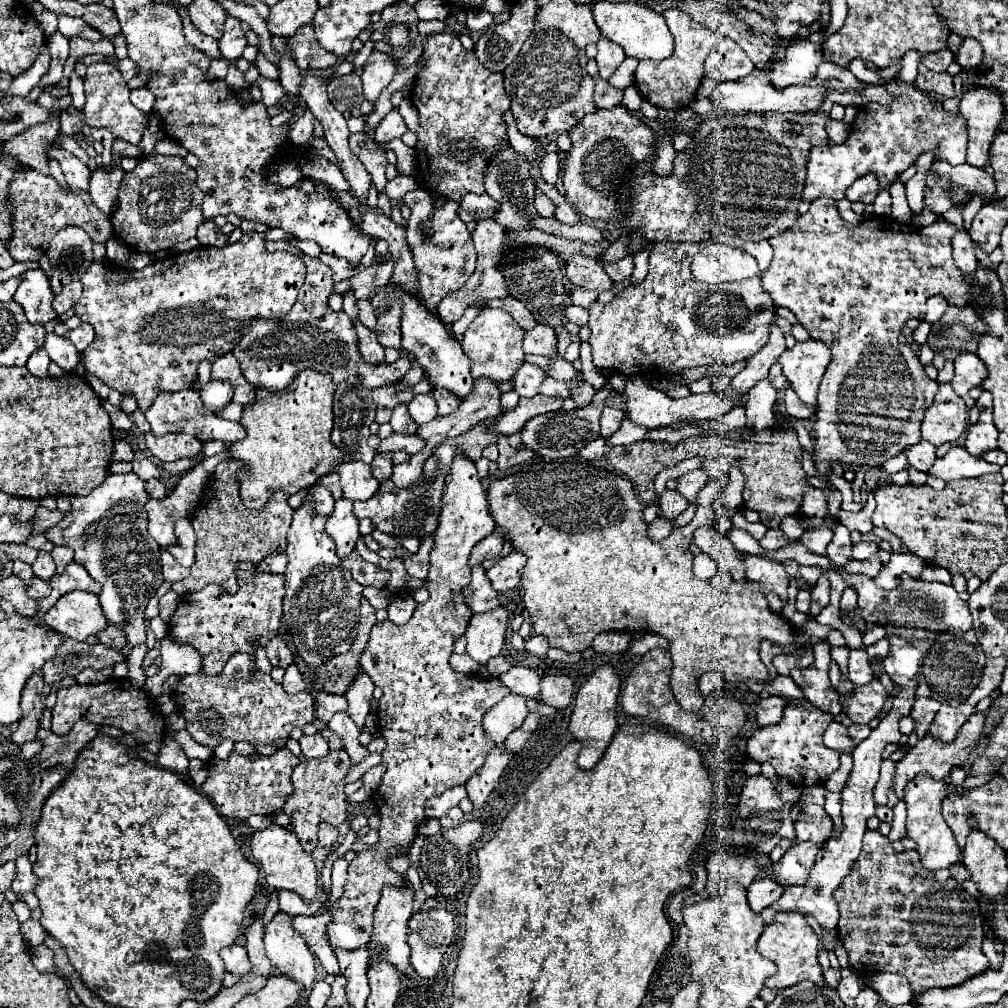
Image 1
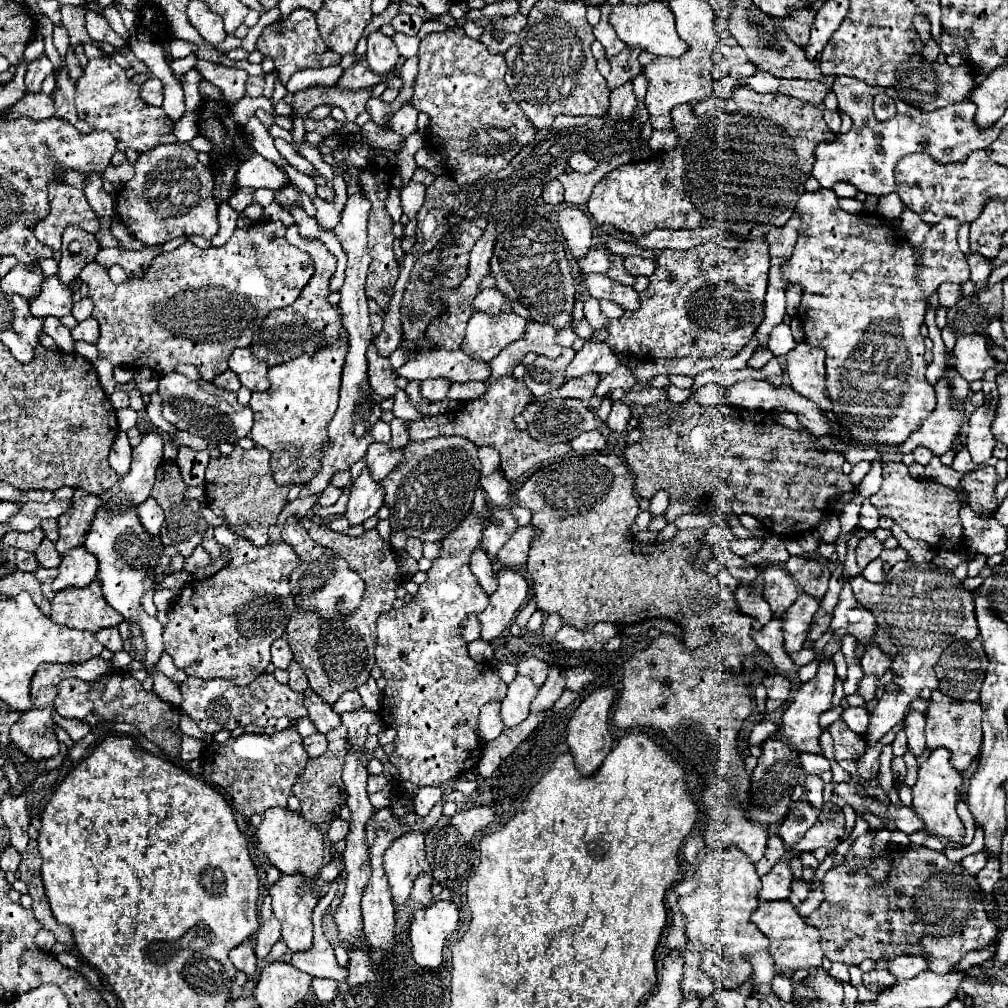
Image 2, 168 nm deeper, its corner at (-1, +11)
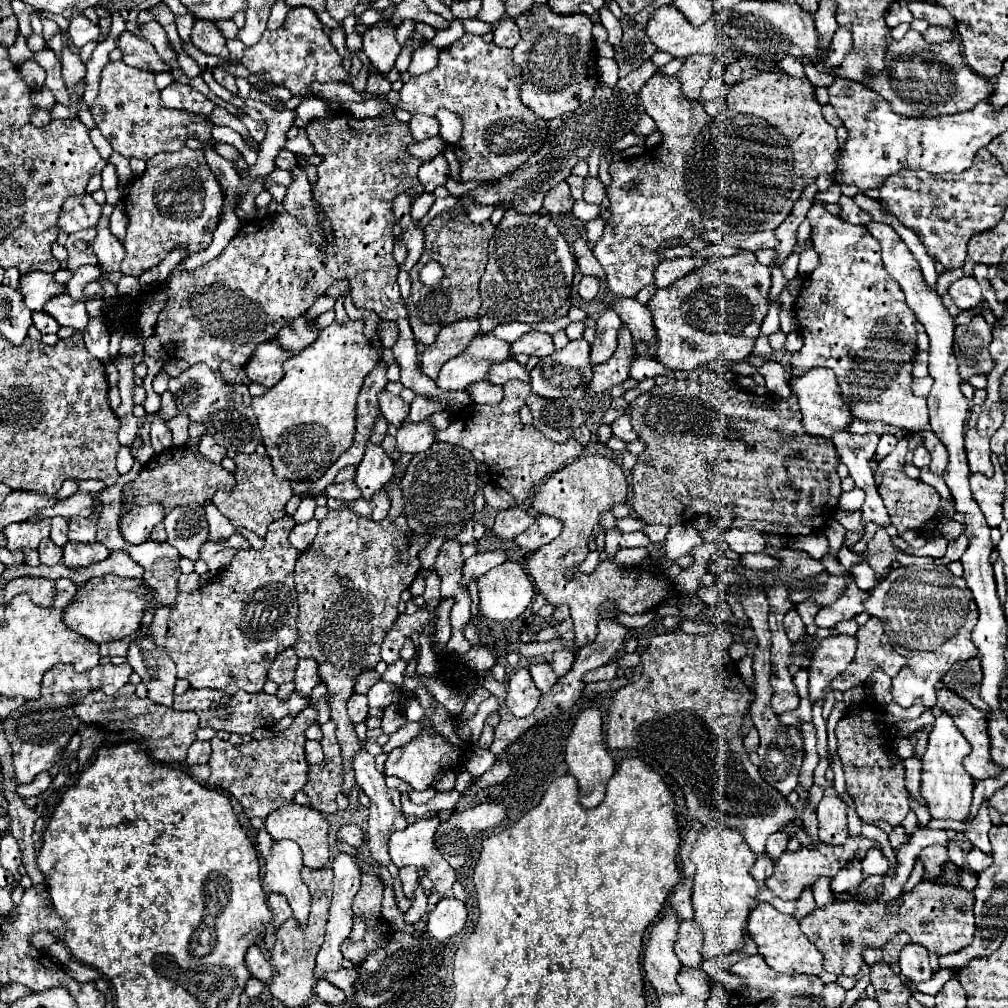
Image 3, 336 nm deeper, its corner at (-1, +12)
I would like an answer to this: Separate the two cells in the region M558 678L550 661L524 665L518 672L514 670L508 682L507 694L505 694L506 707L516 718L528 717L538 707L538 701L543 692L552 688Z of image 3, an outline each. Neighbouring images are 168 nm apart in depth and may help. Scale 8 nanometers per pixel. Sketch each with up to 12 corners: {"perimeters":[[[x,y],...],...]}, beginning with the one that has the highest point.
{"perimeters":[[[550,661],[527,666],[534,684],[546,692],[558,681]],[[527,666],[514,670],[505,694],[506,707],[526,718],[543,692]]]}

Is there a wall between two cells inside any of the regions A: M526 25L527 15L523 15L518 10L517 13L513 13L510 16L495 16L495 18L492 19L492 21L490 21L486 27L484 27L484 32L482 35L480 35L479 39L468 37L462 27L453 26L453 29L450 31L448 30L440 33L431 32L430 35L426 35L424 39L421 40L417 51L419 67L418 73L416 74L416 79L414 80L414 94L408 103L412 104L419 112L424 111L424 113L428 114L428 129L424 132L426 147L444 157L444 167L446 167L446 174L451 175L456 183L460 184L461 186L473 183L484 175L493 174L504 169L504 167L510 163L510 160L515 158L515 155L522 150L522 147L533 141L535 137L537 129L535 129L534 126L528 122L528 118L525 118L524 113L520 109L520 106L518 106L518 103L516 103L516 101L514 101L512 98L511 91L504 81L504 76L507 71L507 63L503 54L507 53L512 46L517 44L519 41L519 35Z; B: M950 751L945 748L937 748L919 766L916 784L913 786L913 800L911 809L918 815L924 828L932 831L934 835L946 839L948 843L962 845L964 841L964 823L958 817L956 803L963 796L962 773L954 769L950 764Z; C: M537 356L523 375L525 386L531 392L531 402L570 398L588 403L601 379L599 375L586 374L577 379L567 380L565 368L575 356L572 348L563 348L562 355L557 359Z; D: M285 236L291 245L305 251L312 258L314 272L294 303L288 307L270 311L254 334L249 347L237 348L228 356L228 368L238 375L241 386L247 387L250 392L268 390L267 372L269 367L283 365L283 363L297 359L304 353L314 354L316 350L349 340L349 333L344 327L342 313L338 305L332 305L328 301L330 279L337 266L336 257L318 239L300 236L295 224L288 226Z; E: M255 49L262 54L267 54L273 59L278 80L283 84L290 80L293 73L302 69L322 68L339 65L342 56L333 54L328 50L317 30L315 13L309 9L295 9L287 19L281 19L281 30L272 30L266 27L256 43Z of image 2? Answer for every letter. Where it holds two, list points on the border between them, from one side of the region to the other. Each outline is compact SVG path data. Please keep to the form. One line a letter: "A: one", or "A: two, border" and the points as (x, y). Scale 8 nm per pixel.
A: two, border (477, 40), (489, 51), (502, 54)
B: one
C: two, border (567, 382), (539, 396), (531, 396)
D: two, border (249, 347), (251, 355), (265, 362), (268, 368)
E: one

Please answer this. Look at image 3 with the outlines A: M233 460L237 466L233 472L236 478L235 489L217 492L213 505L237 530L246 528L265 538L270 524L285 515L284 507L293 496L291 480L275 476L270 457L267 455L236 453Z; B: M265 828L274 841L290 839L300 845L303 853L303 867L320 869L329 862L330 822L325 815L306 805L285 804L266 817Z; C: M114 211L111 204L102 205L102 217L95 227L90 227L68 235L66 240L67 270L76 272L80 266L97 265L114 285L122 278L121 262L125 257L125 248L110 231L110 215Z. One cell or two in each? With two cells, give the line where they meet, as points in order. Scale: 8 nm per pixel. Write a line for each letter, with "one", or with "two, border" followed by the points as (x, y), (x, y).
A: one
B: one
C: two, border (96, 227), (92, 248), (97, 264)

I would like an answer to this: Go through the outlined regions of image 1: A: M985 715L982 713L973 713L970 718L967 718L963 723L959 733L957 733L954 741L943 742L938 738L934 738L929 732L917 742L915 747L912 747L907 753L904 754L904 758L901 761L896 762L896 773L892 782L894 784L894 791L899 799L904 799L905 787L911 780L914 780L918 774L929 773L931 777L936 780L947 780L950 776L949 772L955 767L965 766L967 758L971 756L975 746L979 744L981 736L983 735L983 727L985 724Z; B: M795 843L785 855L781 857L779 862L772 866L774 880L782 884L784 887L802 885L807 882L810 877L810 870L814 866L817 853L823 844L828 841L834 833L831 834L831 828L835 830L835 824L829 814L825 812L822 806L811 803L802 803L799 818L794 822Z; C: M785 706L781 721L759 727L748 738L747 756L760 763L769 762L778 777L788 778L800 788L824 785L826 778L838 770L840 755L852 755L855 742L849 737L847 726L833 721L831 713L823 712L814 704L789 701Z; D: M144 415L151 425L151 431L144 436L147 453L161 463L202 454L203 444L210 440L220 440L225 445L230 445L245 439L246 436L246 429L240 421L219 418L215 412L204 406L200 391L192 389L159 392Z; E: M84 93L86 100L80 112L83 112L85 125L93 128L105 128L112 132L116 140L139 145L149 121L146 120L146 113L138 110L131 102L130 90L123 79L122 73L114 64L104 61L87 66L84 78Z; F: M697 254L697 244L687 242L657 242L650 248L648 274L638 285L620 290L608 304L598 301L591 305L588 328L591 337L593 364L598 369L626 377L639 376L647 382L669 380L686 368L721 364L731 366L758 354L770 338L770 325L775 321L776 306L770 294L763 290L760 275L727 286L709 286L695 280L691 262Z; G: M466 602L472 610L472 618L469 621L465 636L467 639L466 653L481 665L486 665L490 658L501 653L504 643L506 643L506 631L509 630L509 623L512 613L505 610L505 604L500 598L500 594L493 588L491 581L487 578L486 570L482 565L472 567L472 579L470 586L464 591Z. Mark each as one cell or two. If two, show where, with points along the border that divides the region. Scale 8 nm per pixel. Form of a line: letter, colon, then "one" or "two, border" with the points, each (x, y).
A: one
B: two, border (795, 842), (808, 840), (822, 844)
C: two, border (832, 721), (824, 730), (822, 740), (828, 747), (840, 754)
D: two, border (150, 432), (155, 435), (187, 433), (202, 444)
E: one
F: one
G: two, border (501, 603), (485, 613), (472, 615)

